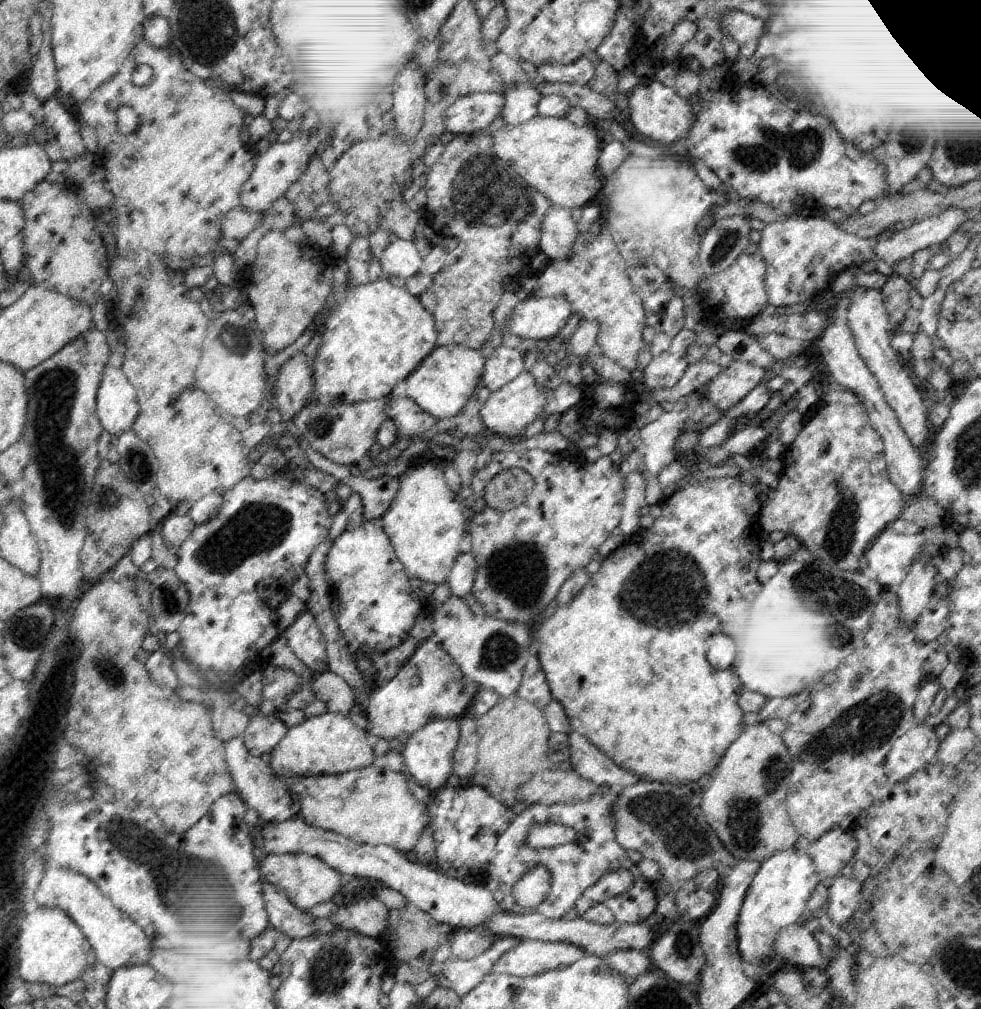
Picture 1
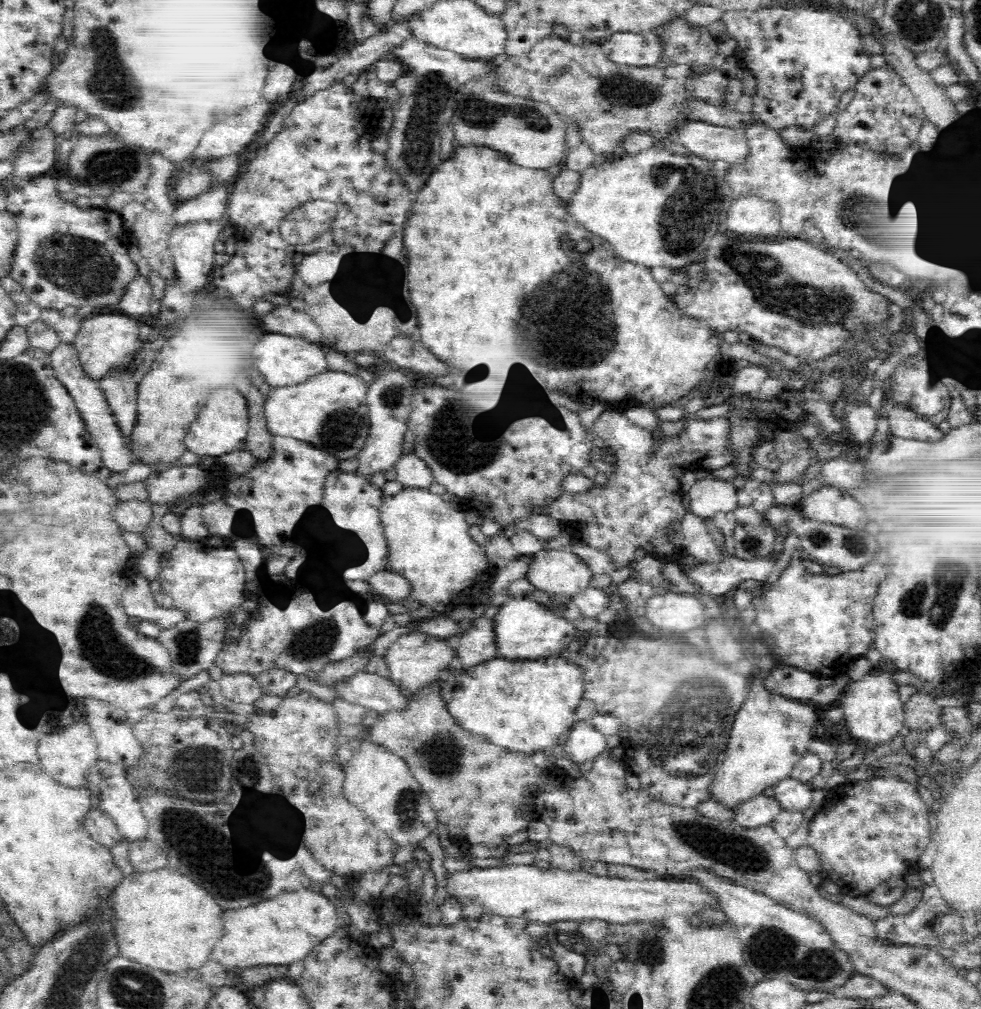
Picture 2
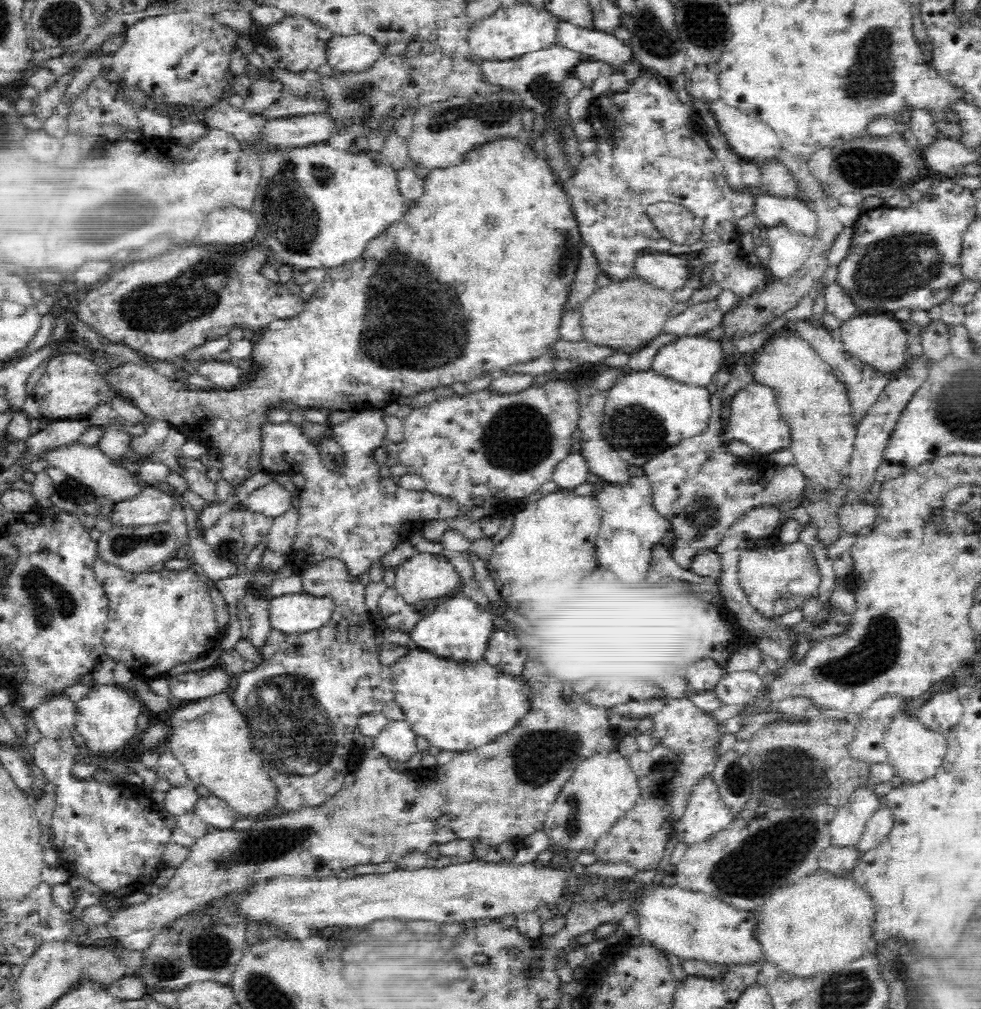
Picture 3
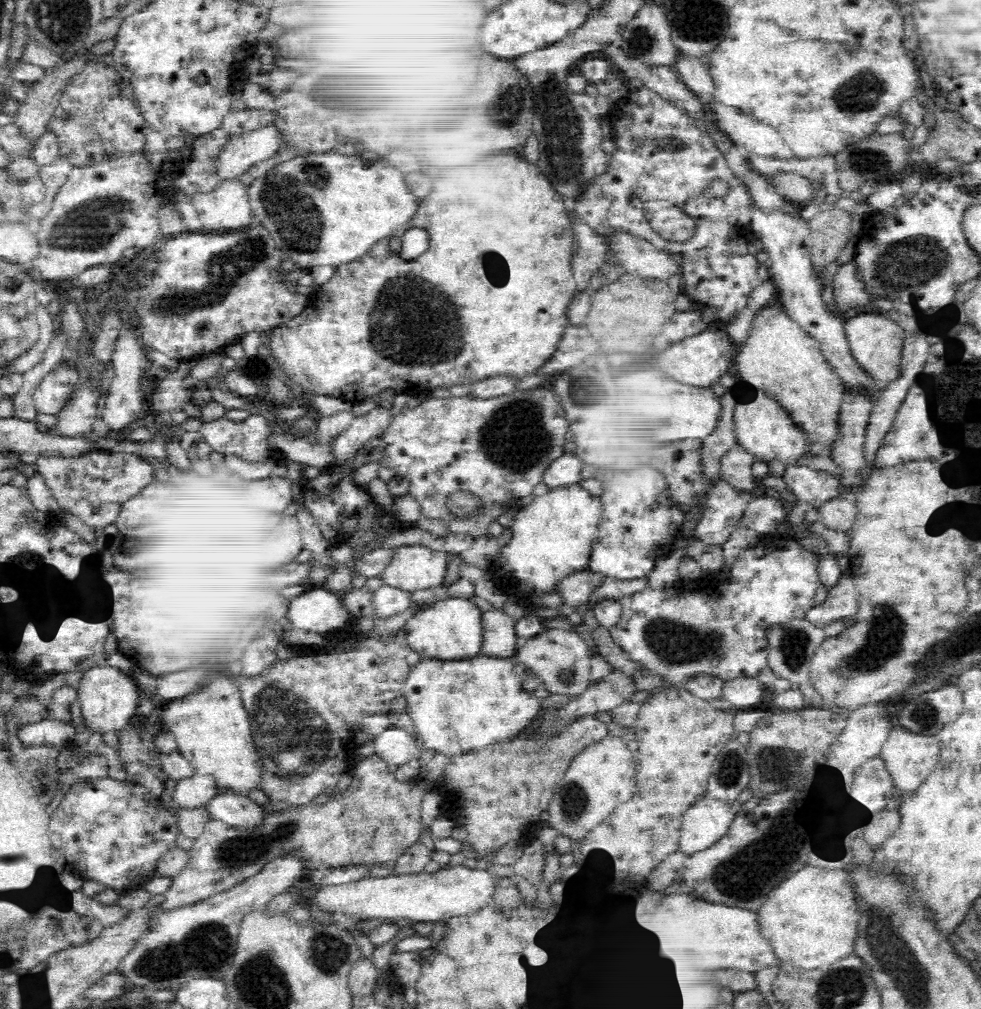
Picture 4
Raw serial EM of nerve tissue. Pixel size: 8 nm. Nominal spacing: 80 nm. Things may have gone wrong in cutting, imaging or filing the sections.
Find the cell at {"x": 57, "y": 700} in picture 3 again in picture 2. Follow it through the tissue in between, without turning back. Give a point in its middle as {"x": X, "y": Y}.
{"x": 920, "y": 711}

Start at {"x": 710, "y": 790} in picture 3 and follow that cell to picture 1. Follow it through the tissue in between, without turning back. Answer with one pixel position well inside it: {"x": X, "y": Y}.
{"x": 115, "y": 406}

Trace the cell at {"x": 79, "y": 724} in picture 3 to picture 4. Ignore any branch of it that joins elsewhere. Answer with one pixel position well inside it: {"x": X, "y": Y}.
{"x": 108, "y": 699}

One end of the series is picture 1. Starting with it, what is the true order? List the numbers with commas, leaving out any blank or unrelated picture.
1, 4, 2, 3

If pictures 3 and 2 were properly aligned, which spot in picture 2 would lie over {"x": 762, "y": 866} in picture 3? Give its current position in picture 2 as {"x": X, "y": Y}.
{"x": 218, "y": 866}

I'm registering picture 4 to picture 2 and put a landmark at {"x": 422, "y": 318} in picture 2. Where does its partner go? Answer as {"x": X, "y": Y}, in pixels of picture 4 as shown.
{"x": 558, "y": 318}

